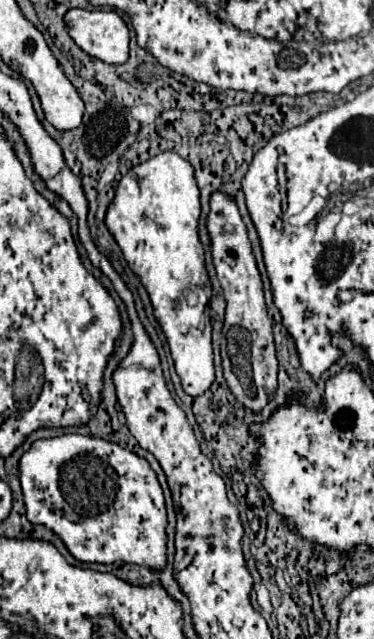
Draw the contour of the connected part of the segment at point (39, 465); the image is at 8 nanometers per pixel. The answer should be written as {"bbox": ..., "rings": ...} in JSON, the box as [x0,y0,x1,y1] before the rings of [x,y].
{"bbox":[19,433,167,570],"rings":[[[67,433],[67,435],[59,435],[59,437],[51,437],[51,439],[37,439],[19,459],[19,481],[21,481],[21,489],[23,489],[23,499],[25,499],[25,507],[27,507],[27,519],[31,523],[43,523],[45,527],[53,529],[67,545],[67,549],[71,551],[71,555],[79,561],[87,561],[87,563],[137,563],[143,567],[153,565],[153,569],[162,570],[167,563],[167,509],[165,509],[165,497],[163,497],[163,489],[157,481],[155,471],[151,469],[151,465],[135,455],[133,451],[105,441],[101,437],[93,437],[93,435],[81,435],[81,433]]]}

